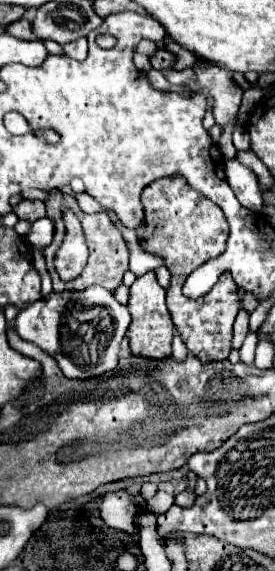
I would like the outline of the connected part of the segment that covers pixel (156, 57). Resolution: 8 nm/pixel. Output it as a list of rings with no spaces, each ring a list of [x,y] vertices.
[[[160,49],[160,51],[156,51],[152,55],[152,67],[156,71],[172,71],[174,69],[174,63],[176,63],[176,55],[170,53],[170,51]]]

